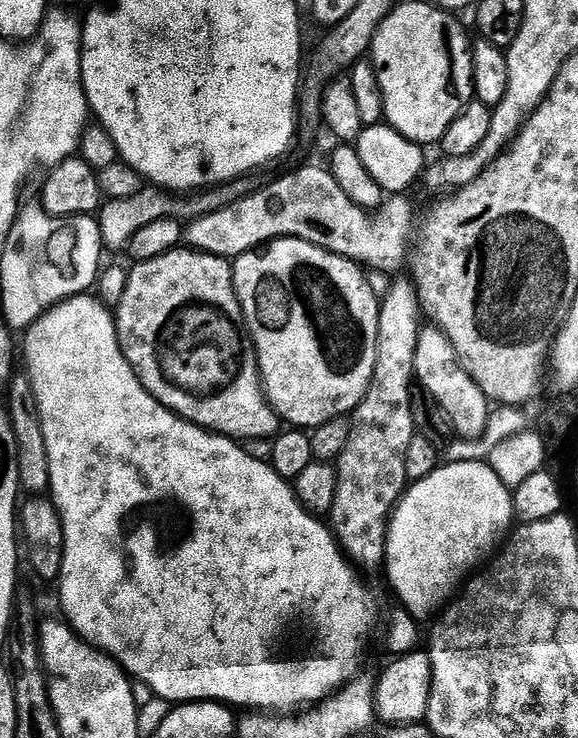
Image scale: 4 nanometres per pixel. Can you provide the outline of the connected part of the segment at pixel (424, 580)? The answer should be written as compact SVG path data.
M478 460L448 462L436 468L434 474L409 483L392 509L384 554L388 580L397 598L408 607L407 615L413 621L435 617L461 591L465 581L505 543L514 524L512 498L513 493L501 482L498 474L494 474L492 467Z

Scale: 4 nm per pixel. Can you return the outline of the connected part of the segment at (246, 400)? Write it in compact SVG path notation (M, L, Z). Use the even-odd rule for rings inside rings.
M177 246L160 256L133 263L126 294L122 294L122 302L114 310L114 319L120 349L134 374L148 393L174 415L237 442L267 441L281 431L282 421L264 396L256 354L242 327L244 315L234 290L232 264L225 257Z

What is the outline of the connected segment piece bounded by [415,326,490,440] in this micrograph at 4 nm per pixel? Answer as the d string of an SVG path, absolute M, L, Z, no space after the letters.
M439 326L421 327L418 350L416 351L415 379L418 381L419 387L423 388L429 397L433 396L440 403L441 410L448 415L449 422L456 427L457 433L455 435L457 437L466 440L476 439L486 430L490 413L489 398L477 386L474 378L470 378L470 374L466 374L450 338Z

